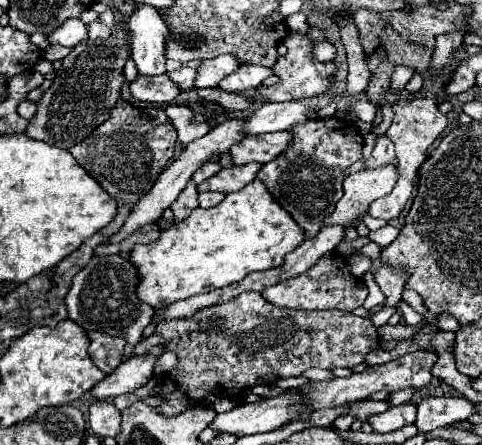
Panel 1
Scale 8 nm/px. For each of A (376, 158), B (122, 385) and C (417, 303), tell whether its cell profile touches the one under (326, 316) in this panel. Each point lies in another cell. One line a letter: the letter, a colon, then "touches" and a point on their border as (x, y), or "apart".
A: apart
B: touches (151, 351)
C: apart

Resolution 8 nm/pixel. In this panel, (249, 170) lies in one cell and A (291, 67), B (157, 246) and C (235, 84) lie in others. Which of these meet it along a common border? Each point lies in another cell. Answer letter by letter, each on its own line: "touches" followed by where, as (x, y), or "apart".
A: apart
B: touches (241, 187)
C: apart

